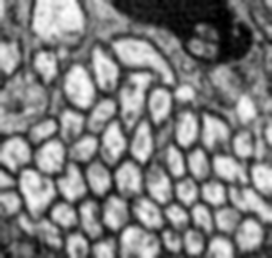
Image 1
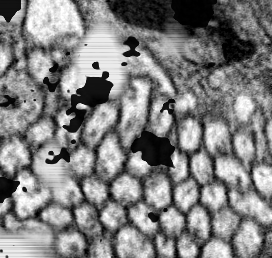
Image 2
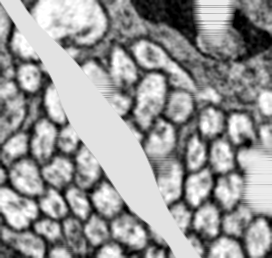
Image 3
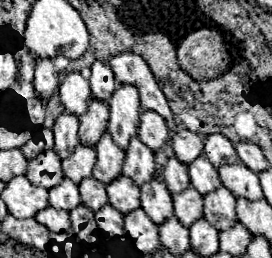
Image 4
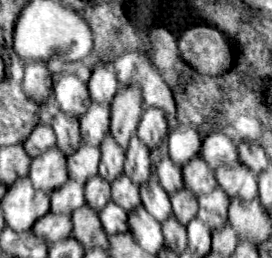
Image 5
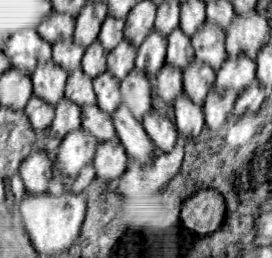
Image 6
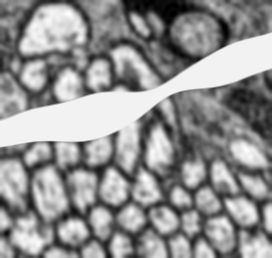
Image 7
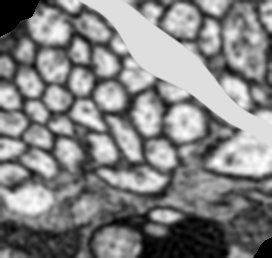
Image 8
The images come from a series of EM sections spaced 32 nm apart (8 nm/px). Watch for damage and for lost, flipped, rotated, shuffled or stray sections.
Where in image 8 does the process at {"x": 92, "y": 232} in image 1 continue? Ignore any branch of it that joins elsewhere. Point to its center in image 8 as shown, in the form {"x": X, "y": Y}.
{"x": 92, "y": 26}

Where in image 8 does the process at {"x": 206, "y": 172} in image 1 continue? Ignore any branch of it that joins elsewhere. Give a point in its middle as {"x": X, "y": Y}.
{"x": 37, "y": 137}

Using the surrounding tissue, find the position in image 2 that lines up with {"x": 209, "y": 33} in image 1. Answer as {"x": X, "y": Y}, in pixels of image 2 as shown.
{"x": 212, "y": 37}

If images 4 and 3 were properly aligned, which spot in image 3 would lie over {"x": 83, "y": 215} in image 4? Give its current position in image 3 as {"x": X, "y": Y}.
{"x": 74, "y": 228}

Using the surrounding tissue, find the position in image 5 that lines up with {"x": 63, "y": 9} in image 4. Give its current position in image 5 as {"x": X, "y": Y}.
{"x": 60, "y": 9}

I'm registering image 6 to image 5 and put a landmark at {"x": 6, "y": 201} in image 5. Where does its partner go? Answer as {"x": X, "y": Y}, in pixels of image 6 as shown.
{"x": 10, "y": 56}

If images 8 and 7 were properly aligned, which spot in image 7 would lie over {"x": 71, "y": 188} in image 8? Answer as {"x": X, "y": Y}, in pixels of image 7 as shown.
{"x": 208, "y": 140}

